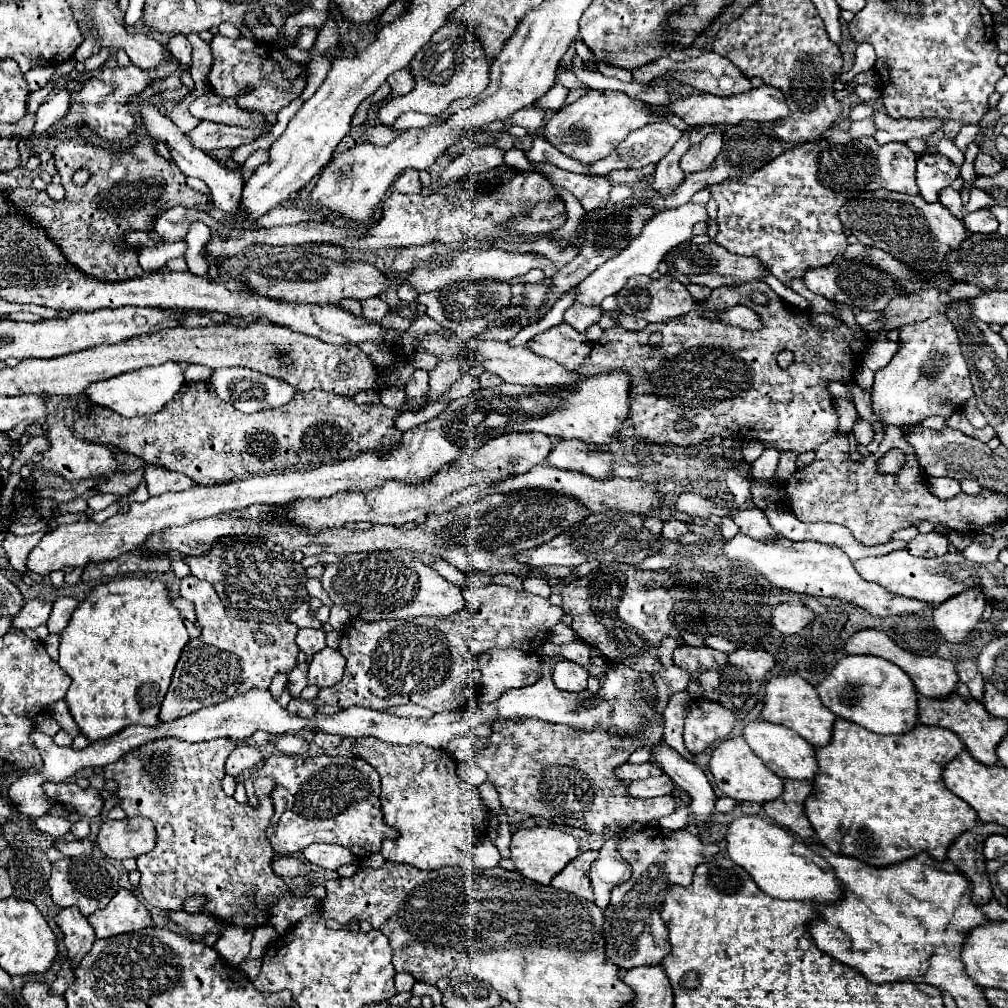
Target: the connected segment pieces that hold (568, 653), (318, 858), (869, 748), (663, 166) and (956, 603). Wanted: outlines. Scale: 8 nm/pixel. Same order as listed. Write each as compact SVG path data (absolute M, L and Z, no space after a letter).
M546 641L542 645L542 651L544 651L546 657L560 655L560 657L566 657L570 661L576 661L582 667L586 667L590 675L600 677L600 675L606 673L604 667L592 665L592 661L590 661L590 645L586 645L584 641L570 641L570 643L552 643L552 641Z
M314 843L310 847L304 849L304 857L310 863L316 863L324 869L338 869L342 865L352 865L356 863L356 857L350 849L342 847L342 845L334 845L334 843Z
M836 719L832 739L824 747L816 747L818 773L814 789L804 803L804 813L810 819L818 841L834 853L858 857L866 865L884 867L928 851L936 861L946 859L948 847L976 823L974 809L944 787L944 767L964 749L964 743L944 727L916 725L902 735L878 735L852 721Z
M690 129L682 133L682 139L678 141L678 145L674 145L672 151L658 163L656 173L654 173L654 183L652 183L654 189L672 191L672 187L676 187L682 181L684 173L678 167L678 161L688 149L690 149Z
M966 589L934 607L934 625L950 643L964 641L964 637L980 621L984 603L986 599L982 589Z

